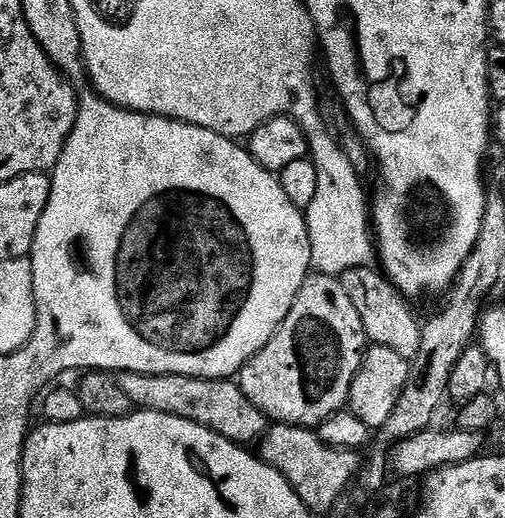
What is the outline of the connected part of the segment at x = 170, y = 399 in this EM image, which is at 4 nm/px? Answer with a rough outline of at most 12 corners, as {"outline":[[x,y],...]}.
{"outline":[[117,373],[138,410],[242,447],[271,424],[233,379]]}

